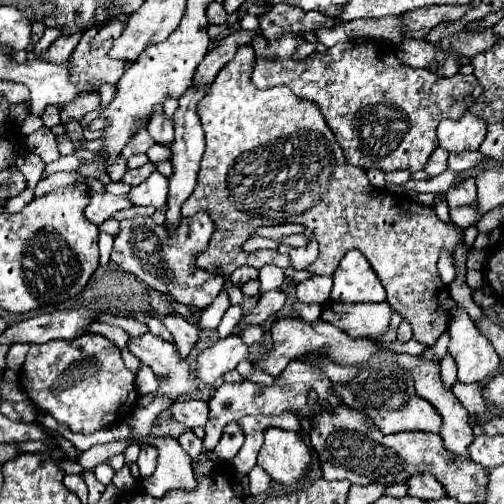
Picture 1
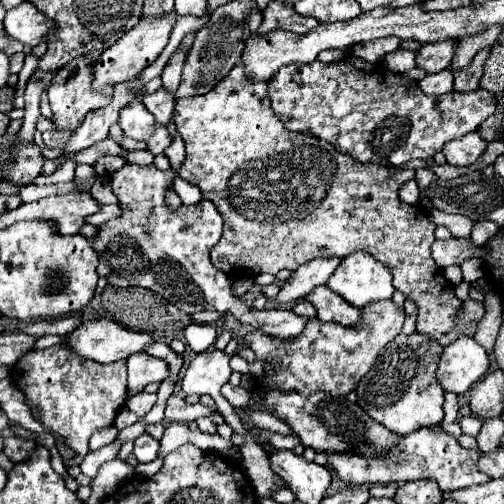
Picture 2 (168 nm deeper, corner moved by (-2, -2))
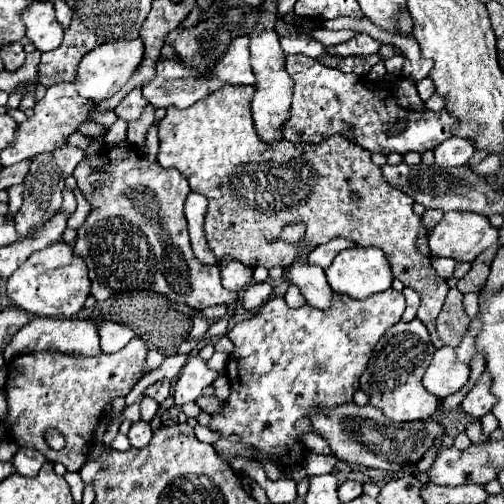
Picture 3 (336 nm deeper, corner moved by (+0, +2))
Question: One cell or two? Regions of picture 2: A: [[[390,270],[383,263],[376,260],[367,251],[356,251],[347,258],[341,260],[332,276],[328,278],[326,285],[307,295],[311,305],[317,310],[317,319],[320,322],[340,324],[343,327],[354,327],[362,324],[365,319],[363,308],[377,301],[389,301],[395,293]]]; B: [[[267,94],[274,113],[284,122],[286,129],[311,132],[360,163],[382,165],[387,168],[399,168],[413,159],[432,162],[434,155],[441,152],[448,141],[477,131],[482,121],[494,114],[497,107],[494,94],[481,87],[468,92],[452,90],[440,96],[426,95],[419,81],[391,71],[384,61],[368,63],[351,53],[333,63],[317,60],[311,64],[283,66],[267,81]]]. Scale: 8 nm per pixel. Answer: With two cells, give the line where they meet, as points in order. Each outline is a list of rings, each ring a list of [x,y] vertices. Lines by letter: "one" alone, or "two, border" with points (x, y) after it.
A: two, border (325, 285), (351, 304), (362, 308)
B: one

